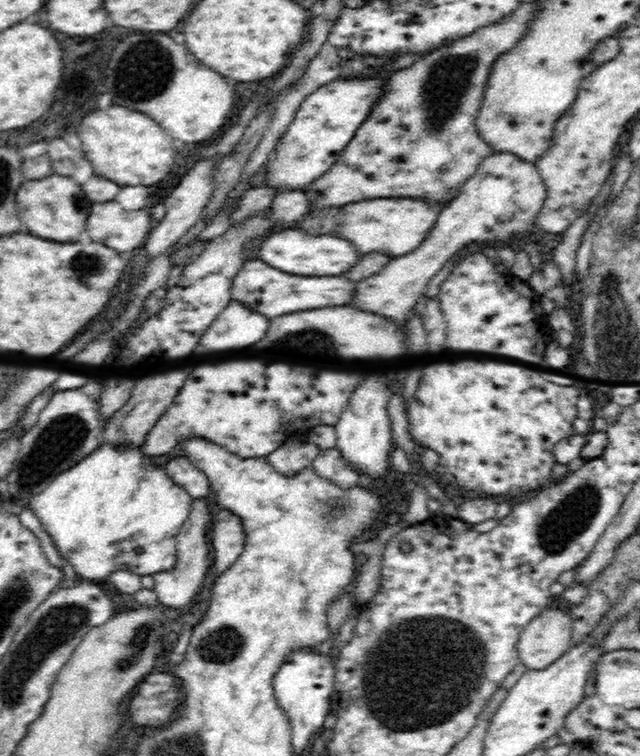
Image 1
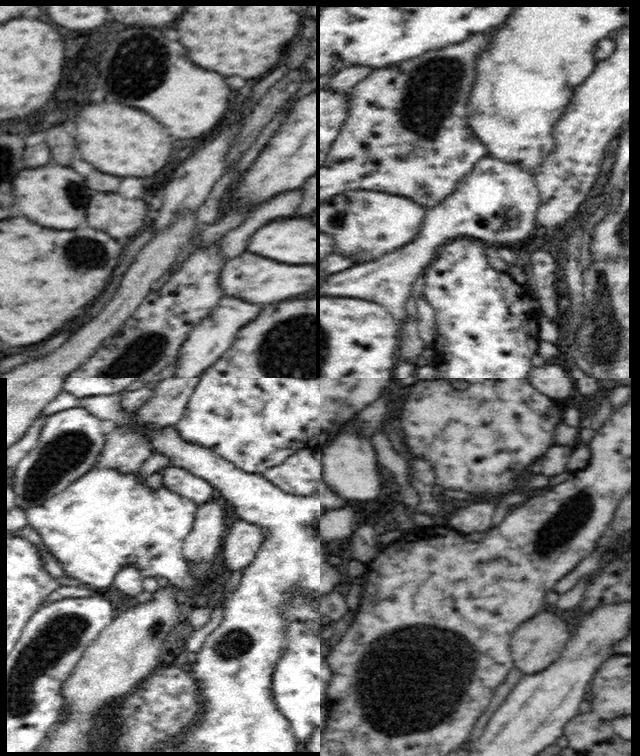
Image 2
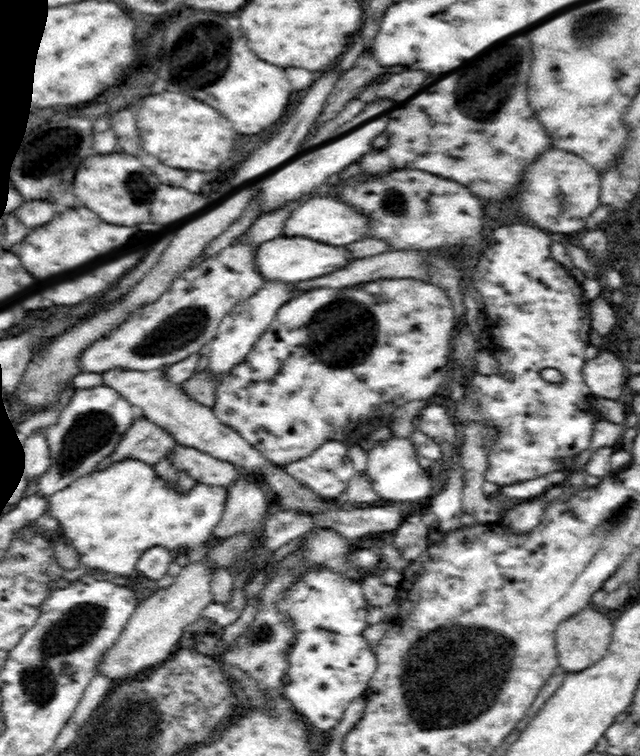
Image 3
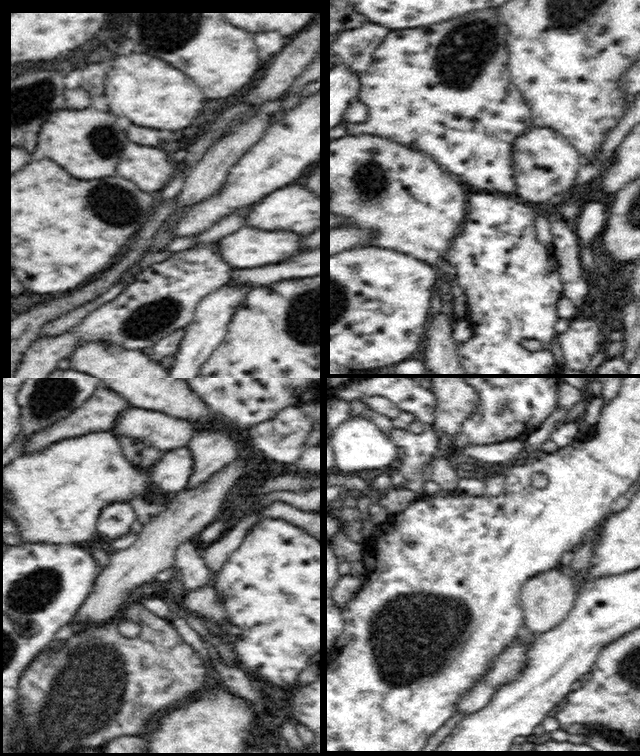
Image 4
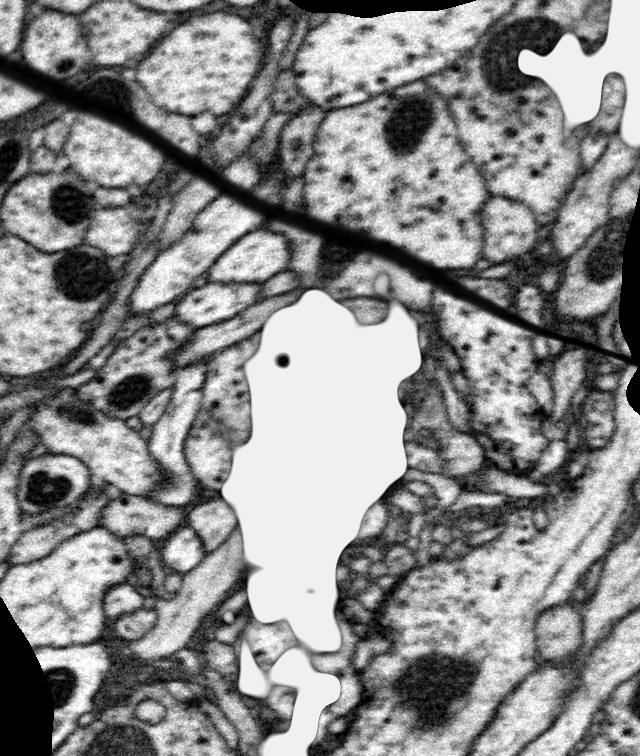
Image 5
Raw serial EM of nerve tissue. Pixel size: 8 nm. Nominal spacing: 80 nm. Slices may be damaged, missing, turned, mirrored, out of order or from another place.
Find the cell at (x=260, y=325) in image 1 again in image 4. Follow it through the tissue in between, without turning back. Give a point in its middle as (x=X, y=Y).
(x=212, y=318)

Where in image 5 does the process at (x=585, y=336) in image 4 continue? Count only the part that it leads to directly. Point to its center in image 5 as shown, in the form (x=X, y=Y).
(x=569, y=371)

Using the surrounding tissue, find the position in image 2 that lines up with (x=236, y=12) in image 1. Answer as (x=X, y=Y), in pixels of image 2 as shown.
(x=231, y=12)

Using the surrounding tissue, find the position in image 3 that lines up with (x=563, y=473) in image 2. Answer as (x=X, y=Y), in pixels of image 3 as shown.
(x=608, y=472)

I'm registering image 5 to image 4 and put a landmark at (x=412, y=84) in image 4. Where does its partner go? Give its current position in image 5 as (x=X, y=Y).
(x=356, y=165)

